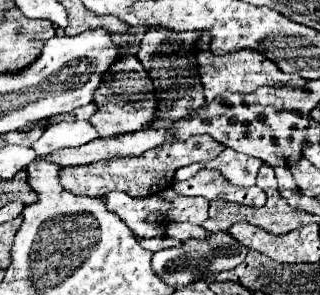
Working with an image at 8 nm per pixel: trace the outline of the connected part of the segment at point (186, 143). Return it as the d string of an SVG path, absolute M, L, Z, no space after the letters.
M190 136L188 140L168 140L166 144L160 144L158 148L152 148L150 152L144 152L142 156L116 156L110 160L94 162L90 166L68 166L62 168L60 184L64 190L78 194L78 196L104 196L110 190L122 190L128 196L152 196L156 192L162 192L162 188L172 186L174 172L182 166L190 166L194 162L210 162L214 160L226 146L218 144L212 136Z

